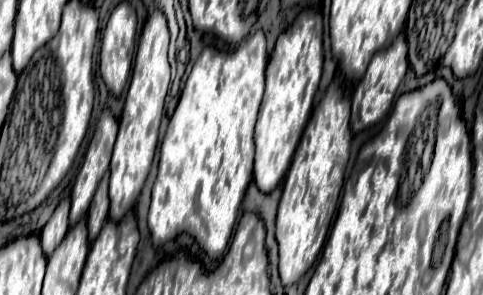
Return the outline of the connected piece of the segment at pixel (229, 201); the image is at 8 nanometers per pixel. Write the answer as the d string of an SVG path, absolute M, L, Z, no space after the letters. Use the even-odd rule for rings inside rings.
M262 31L250 35L232 53L214 49L200 53L160 145L158 175L148 211L148 229L154 245L188 231L212 259L224 257L238 219L238 207L252 181L252 135L264 93L266 61Z

